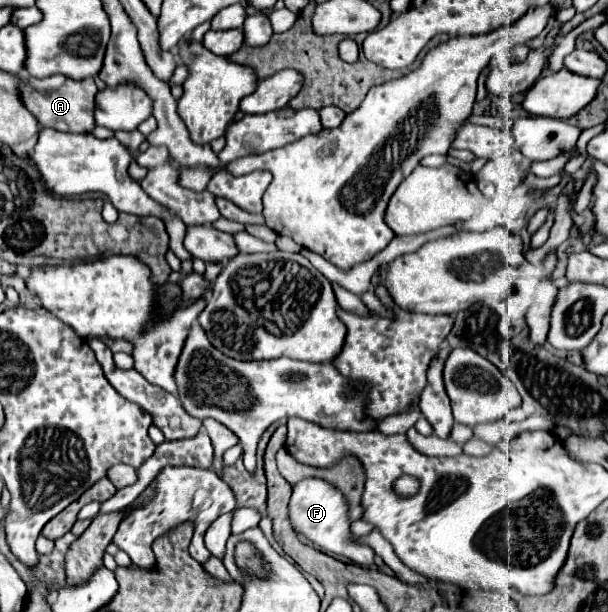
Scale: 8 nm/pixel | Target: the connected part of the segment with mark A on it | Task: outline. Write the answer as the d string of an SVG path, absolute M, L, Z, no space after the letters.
M22 77L20 83L20 99L24 107L36 117L40 127L52 127L56 131L66 133L90 133L94 129L94 97L98 93L98 87L94 79L88 81L68 81L68 77Z

